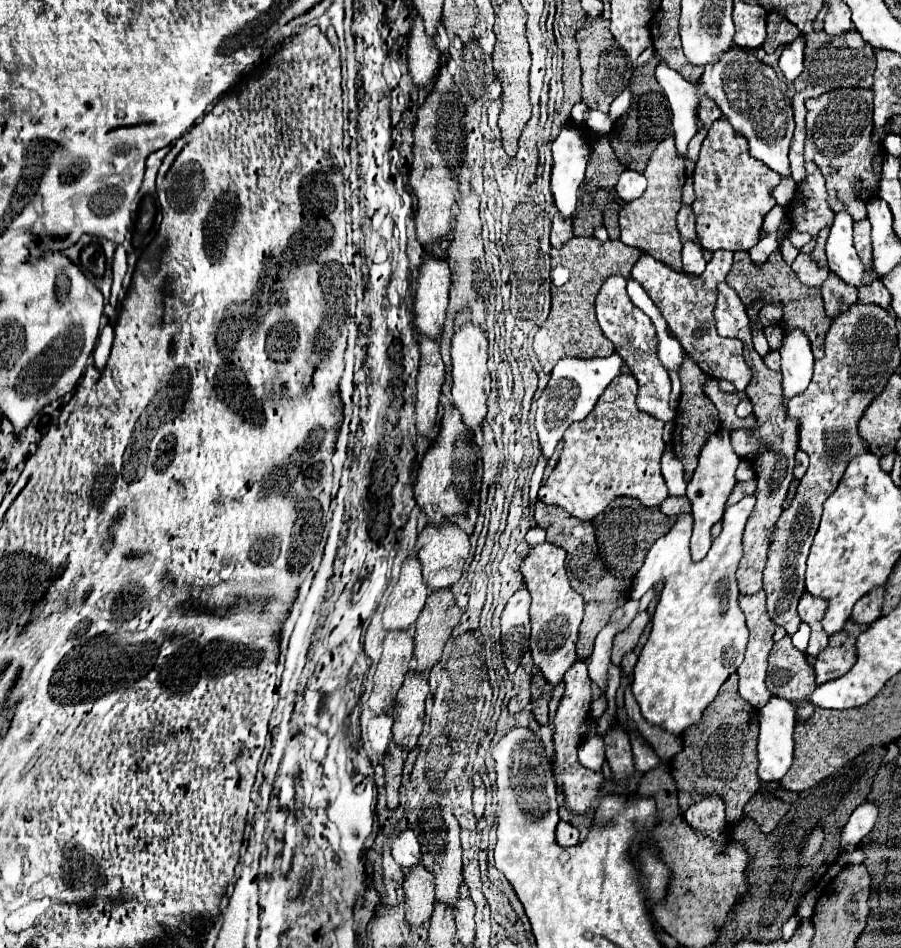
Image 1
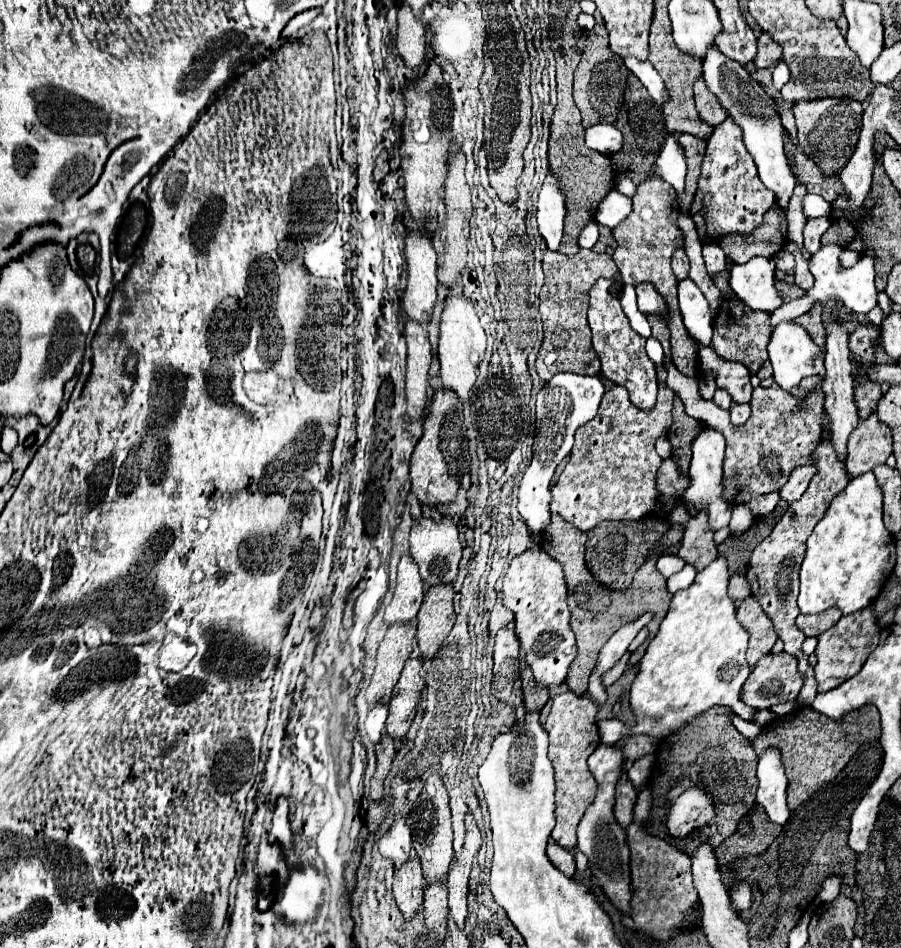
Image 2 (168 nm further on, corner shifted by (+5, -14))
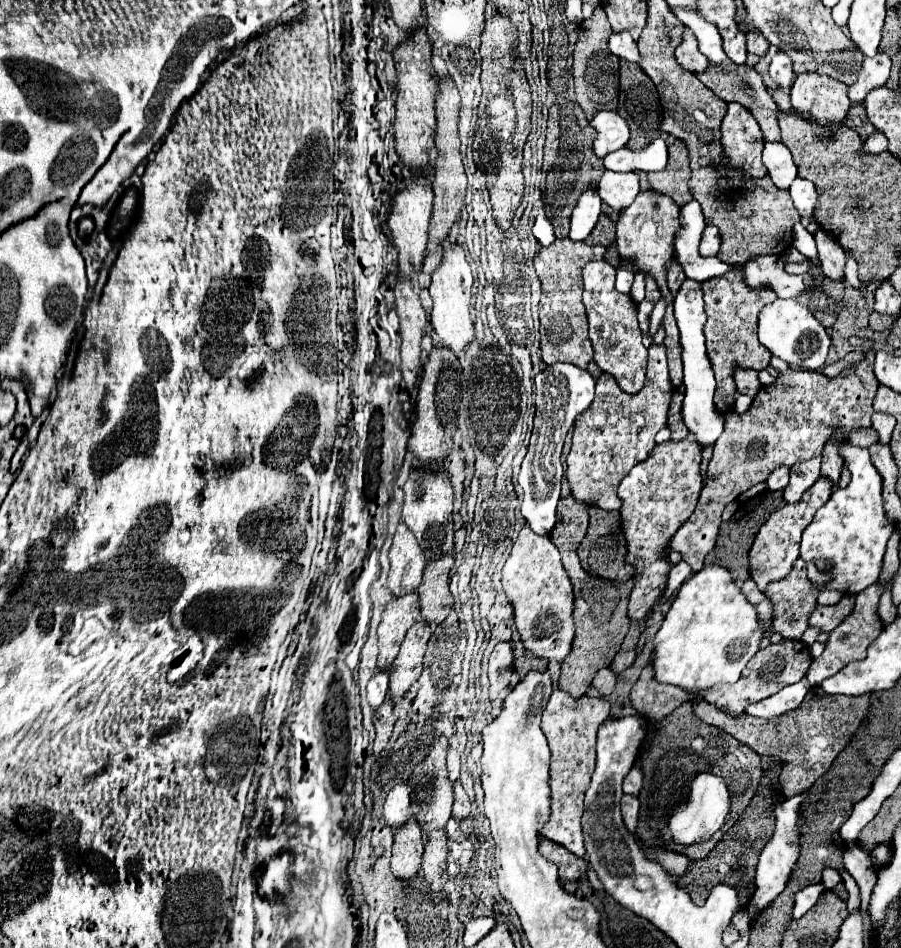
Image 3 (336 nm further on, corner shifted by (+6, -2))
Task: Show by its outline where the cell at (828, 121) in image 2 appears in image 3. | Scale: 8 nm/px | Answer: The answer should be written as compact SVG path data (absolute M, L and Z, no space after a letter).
M814 72L796 76L792 84L792 108L796 114L810 116L810 122L836 130L850 108L848 86Z

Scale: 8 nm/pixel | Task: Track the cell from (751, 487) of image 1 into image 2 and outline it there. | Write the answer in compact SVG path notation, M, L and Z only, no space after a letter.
M771 492L771 494L765 494L765 496L759 496L751 502L747 502L747 506L751 508L751 512L755 516L767 516L779 502L779 492Z

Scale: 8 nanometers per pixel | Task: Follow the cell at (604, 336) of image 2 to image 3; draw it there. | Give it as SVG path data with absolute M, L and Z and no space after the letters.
M588 262L582 270L584 280L584 306L590 324L590 342L594 346L594 362L602 372L614 376L618 386L628 392L636 394L642 390L646 380L646 358L648 350L642 344L642 332L636 320L636 304L630 296L620 294L614 288L616 268L608 262Z

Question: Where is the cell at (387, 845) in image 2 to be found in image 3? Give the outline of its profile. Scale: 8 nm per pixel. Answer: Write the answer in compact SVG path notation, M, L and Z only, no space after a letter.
M398 782L386 796L384 818L392 830L398 830L410 816L410 788L408 782Z

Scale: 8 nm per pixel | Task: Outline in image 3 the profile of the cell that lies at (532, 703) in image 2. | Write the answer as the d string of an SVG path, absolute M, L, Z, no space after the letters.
M518 640L518 642L514 644L514 666L516 666L516 672L518 672L520 676L526 676L530 670L538 670L538 672L546 670L548 662L542 660L542 658L538 658L538 656L534 656L532 652L528 652L528 650L522 646L522 642Z

